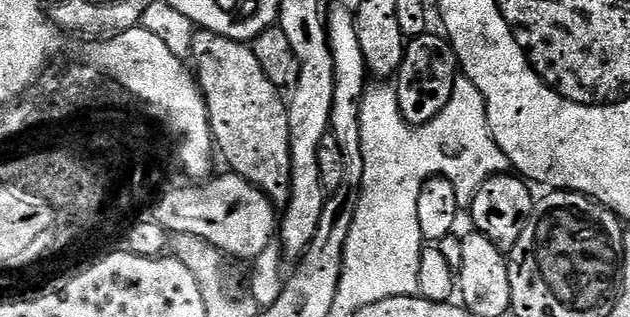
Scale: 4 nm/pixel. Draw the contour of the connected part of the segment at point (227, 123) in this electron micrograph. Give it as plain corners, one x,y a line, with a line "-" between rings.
200,29
194,35
190,57
195,58
193,73
207,99
207,115
211,117
211,137
214,145
223,153
234,173
243,175
248,182
255,183
268,198
286,199
291,185
291,145
289,144
289,116
284,95
279,95
280,87
271,82
262,70
250,45
234,42
220,34

